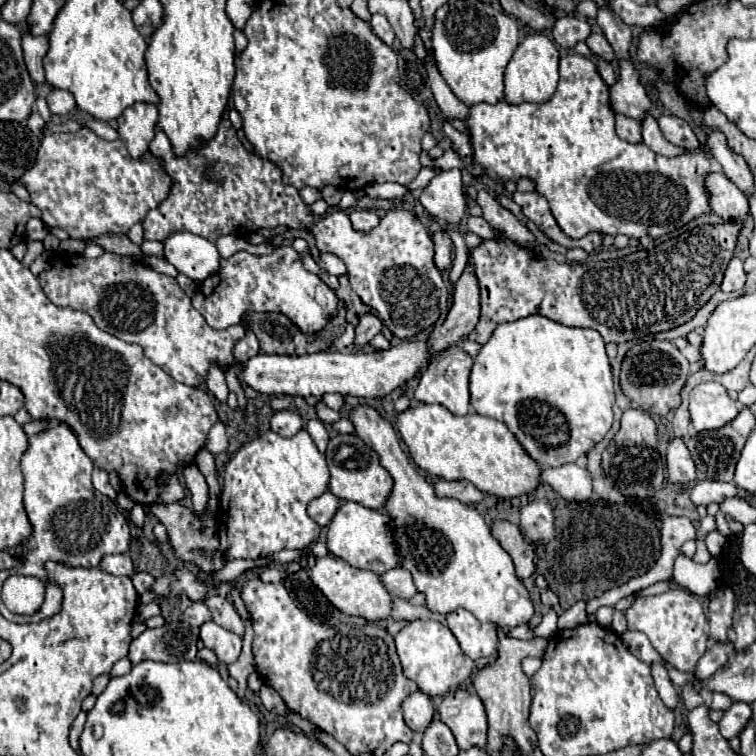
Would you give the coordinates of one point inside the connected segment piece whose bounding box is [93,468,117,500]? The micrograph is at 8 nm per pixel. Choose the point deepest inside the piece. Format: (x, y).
(100, 480)

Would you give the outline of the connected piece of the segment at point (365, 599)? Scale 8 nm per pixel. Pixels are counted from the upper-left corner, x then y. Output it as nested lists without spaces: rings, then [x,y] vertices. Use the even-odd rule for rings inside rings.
[[[323,556],[317,558],[317,564],[315,568],[311,568],[309,578],[325,594],[325,598],[343,614],[363,616],[365,620],[375,622],[375,620],[385,620],[391,612],[391,602],[393,602],[391,594],[383,588],[379,576],[369,570],[357,570],[339,558]]]

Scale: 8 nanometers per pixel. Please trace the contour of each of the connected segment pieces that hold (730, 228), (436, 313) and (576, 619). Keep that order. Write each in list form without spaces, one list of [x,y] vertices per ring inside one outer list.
[[[723,222],[721,226],[701,226],[689,232],[679,234],[677,238],[669,238],[667,242],[655,246],[653,250],[639,250],[625,258],[595,262],[587,260],[579,266],[559,264],[549,258],[533,256],[533,252],[517,246],[499,246],[495,240],[483,240],[477,248],[469,252],[469,264],[475,268],[475,276],[481,288],[481,320],[479,326],[467,336],[479,344],[485,344],[501,322],[513,322],[531,314],[541,314],[565,326],[577,328],[593,328],[597,330],[605,342],[627,342],[635,338],[643,338],[647,334],[657,334],[679,324],[689,322],[695,312],[717,292],[723,280],[723,272],[733,256],[735,242],[739,234],[737,222]]]
[[[335,208],[323,214],[311,226],[311,232],[317,240],[317,248],[321,254],[335,254],[347,264],[347,270],[349,270],[347,276],[349,276],[351,288],[361,296],[365,304],[369,304],[379,312],[379,318],[383,318],[383,322],[397,338],[413,338],[421,330],[431,328],[441,316],[441,312],[449,308],[445,282],[433,262],[433,240],[429,232],[423,228],[423,224],[411,212],[395,208],[383,216],[379,226],[371,228],[369,232],[359,232],[359,230],[353,230],[349,222],[349,214],[345,210]]]
[[[581,600],[581,602],[575,602],[569,610],[565,610],[561,616],[559,616],[559,630],[571,630],[575,626],[581,626],[587,622],[587,610],[585,610],[585,604],[587,600]]]

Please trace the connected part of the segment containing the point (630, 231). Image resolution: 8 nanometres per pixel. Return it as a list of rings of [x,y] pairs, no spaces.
[[[569,54],[559,62],[559,86],[555,94],[541,104],[477,104],[465,120],[471,128],[473,160],[485,168],[493,180],[513,180],[527,176],[537,184],[537,192],[549,202],[553,218],[561,230],[579,240],[589,232],[625,234],[633,240],[643,236],[659,238],[673,232],[691,220],[709,214],[709,194],[705,194],[705,178],[711,172],[711,158],[703,150],[685,152],[675,158],[665,158],[649,150],[645,142],[625,142],[615,134],[615,118],[611,112],[607,86],[601,80],[595,64],[581,56]]]

